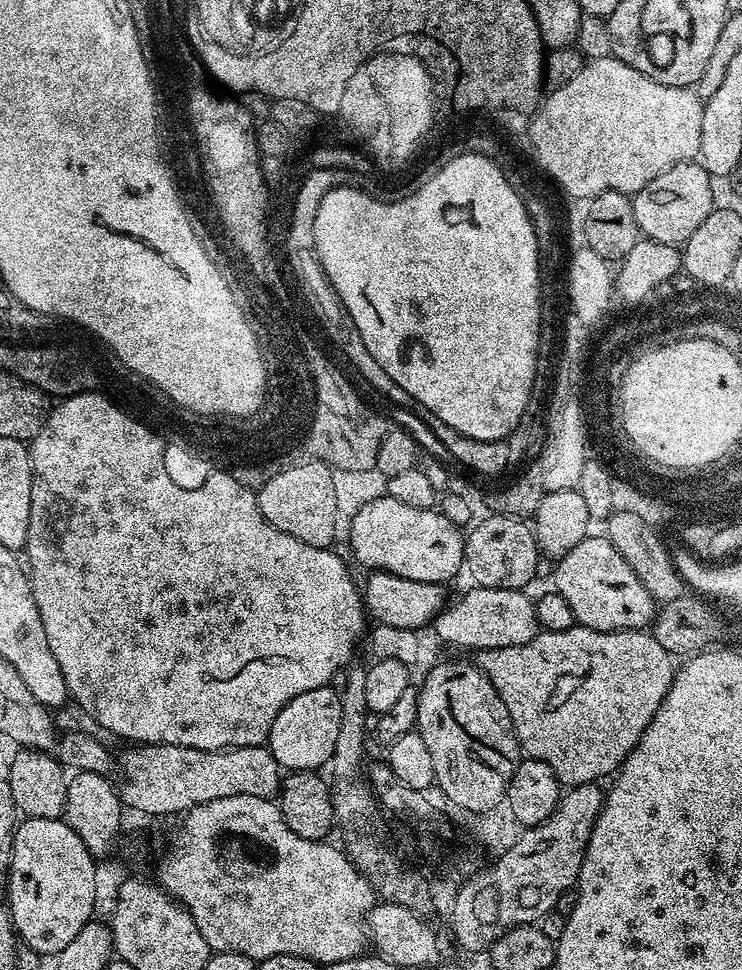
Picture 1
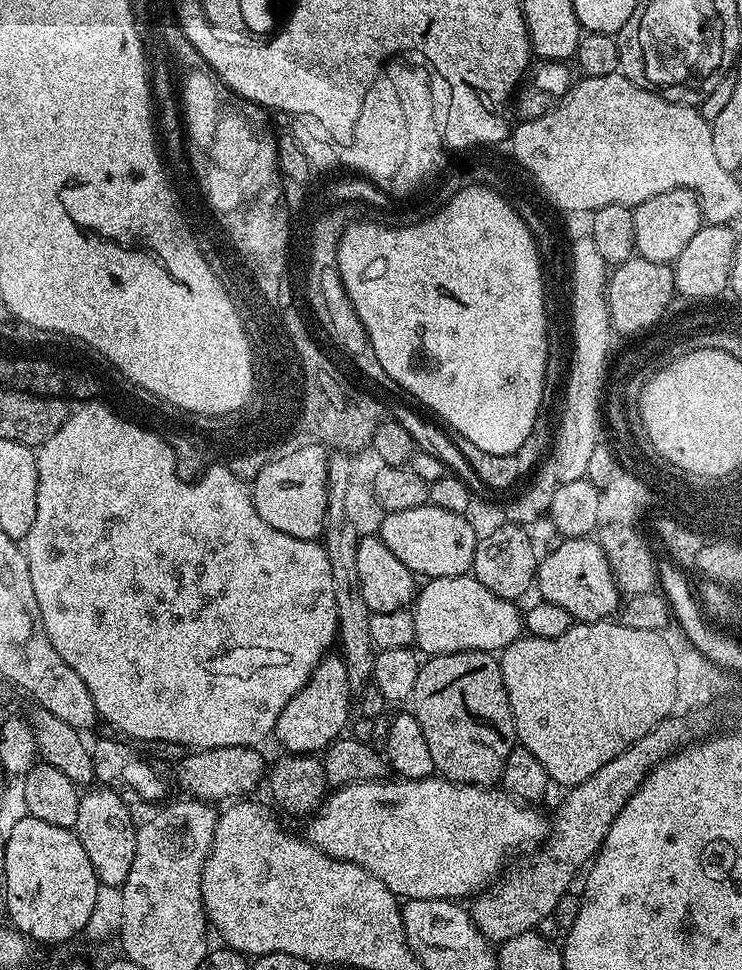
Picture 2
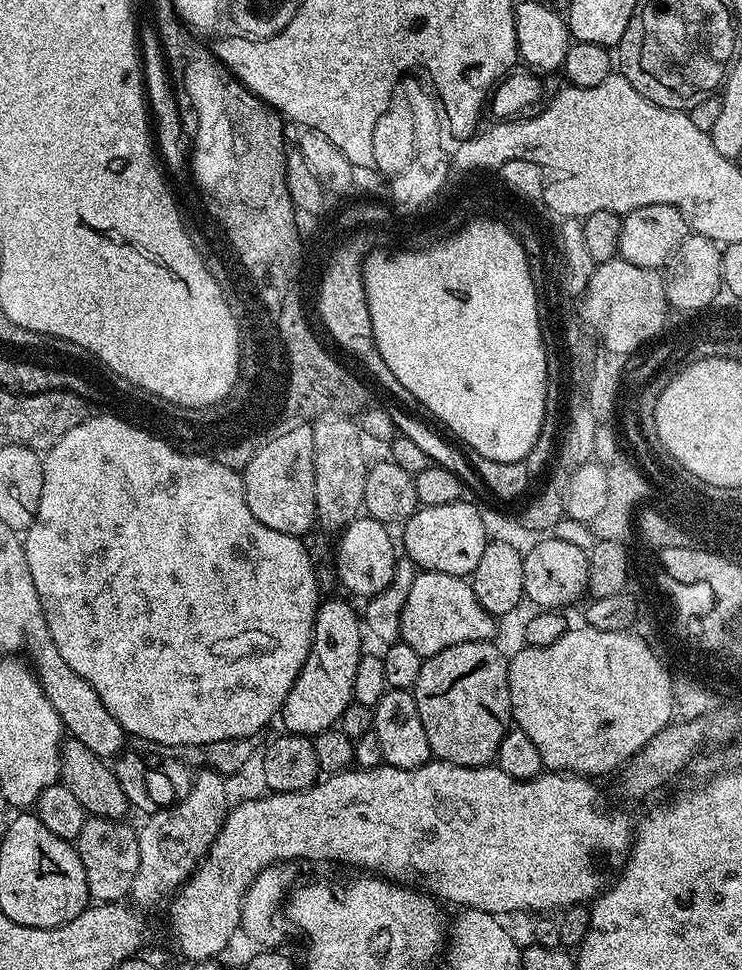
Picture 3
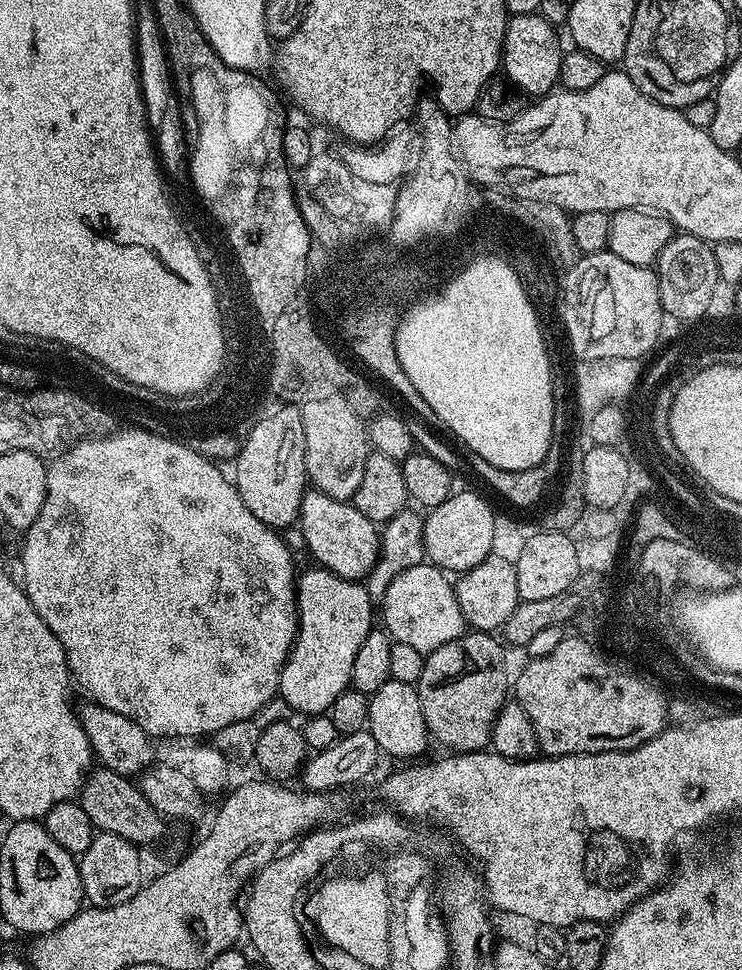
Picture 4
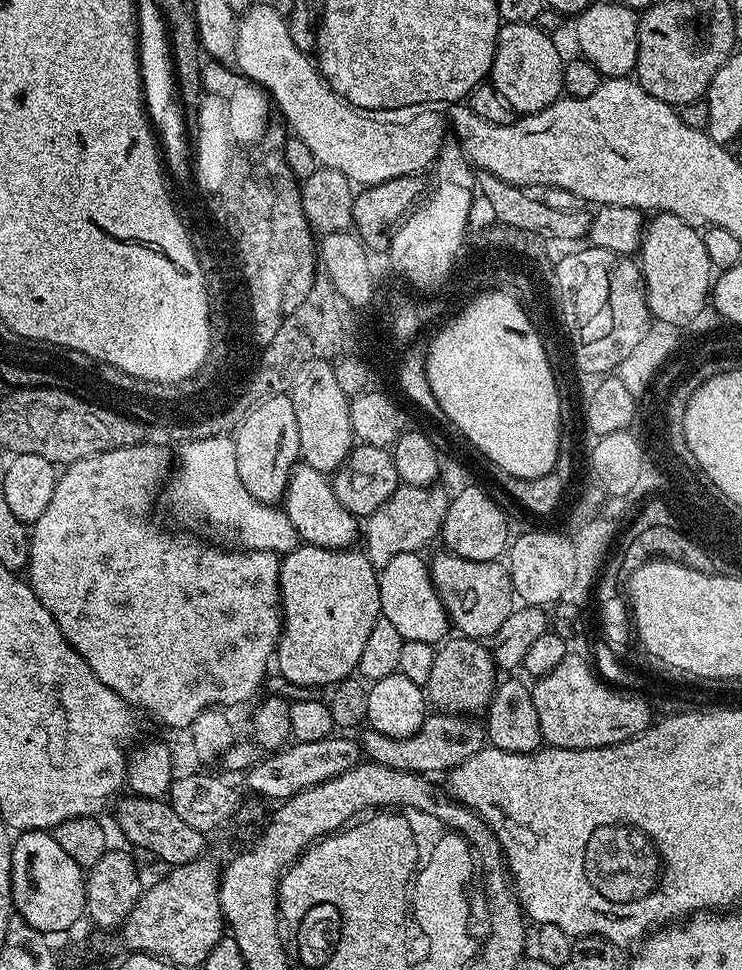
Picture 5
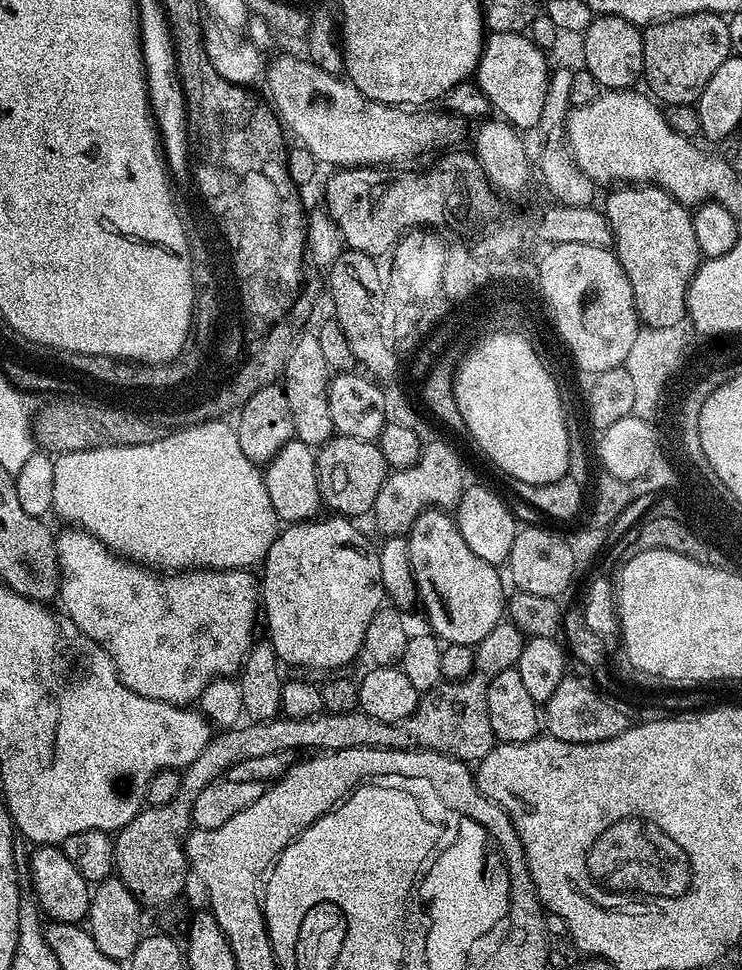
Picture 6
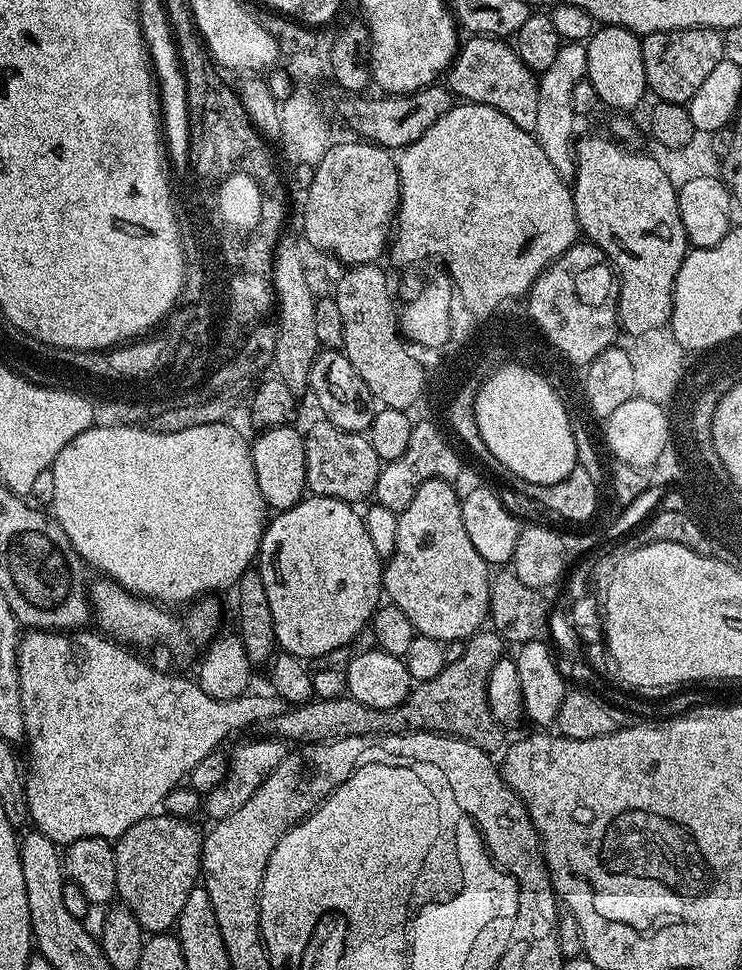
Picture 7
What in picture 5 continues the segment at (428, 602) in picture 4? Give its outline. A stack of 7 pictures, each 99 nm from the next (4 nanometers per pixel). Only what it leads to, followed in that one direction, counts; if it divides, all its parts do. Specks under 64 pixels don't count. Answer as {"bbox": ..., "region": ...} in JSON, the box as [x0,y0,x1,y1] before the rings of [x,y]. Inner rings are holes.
{"bbox":[379,552,449,646],"region":[[[418,552],[398,554],[386,567],[379,569],[380,614],[390,621],[405,640],[436,646],[449,635],[448,612],[436,593],[432,574],[425,557]]]}

